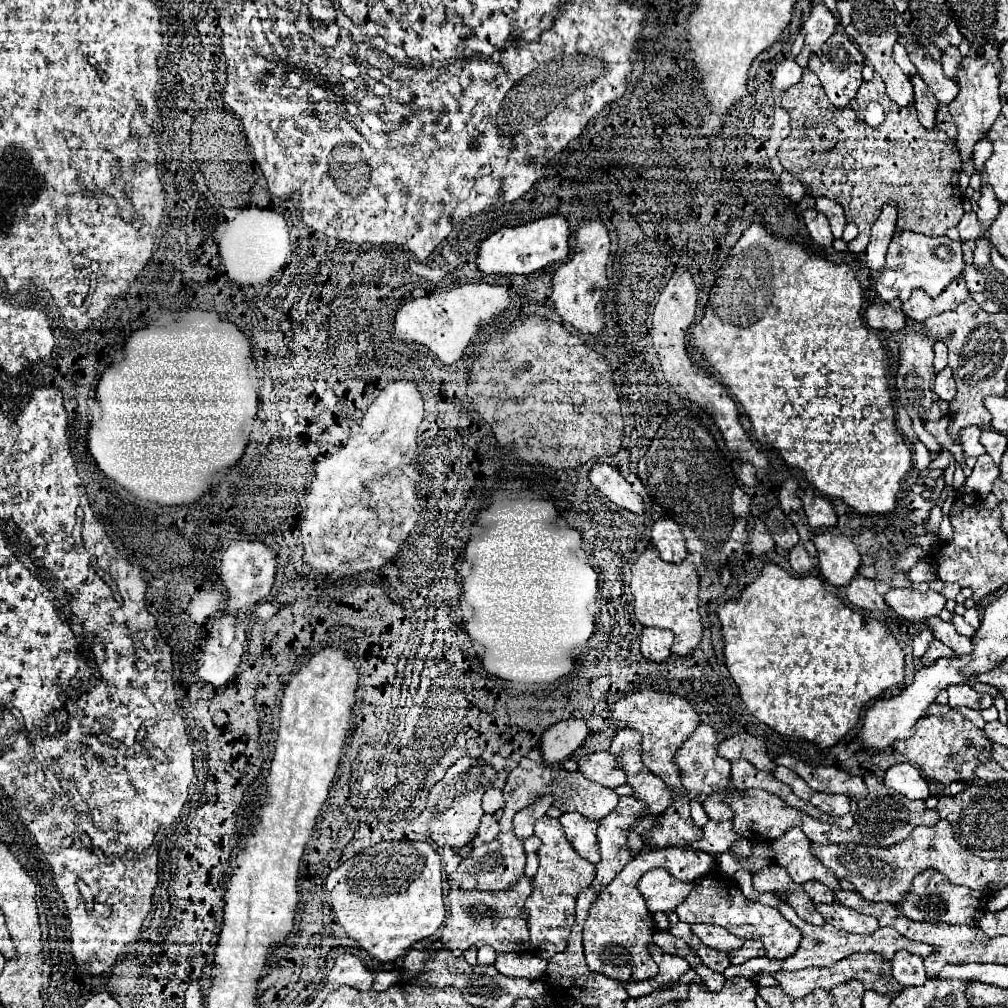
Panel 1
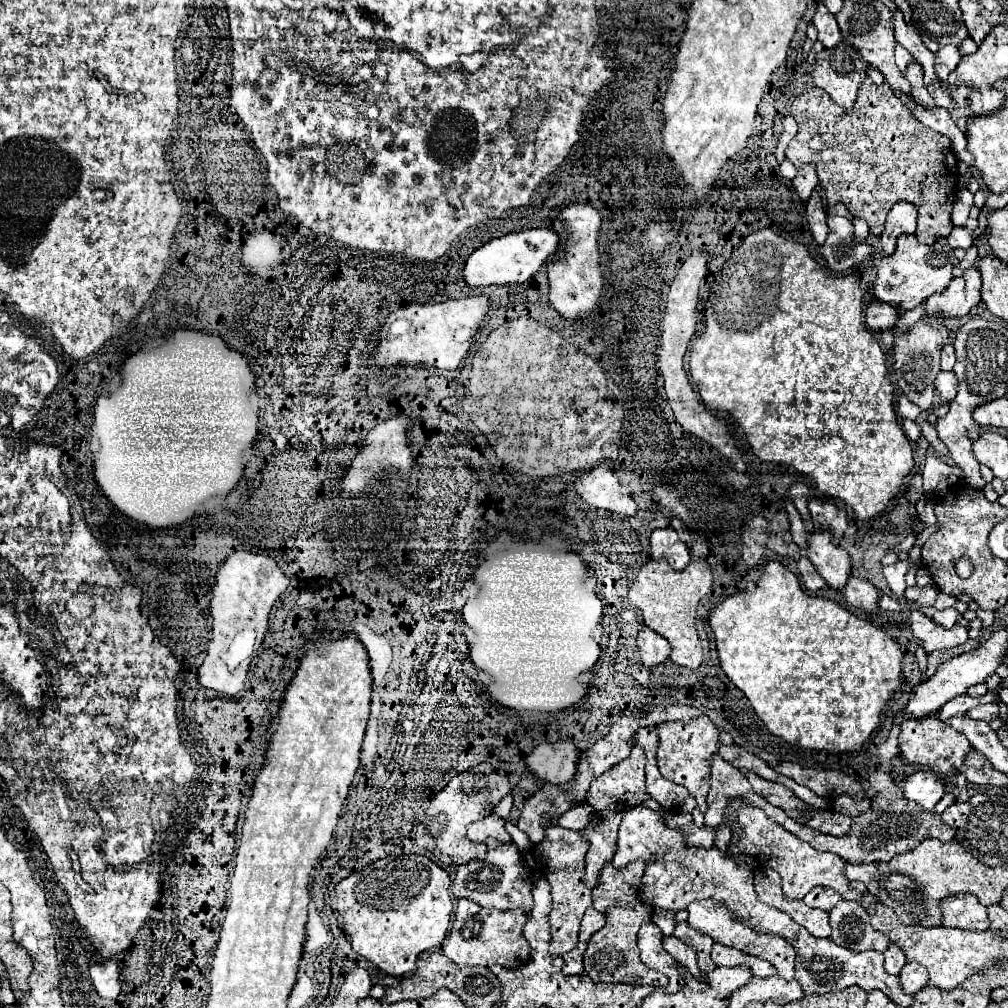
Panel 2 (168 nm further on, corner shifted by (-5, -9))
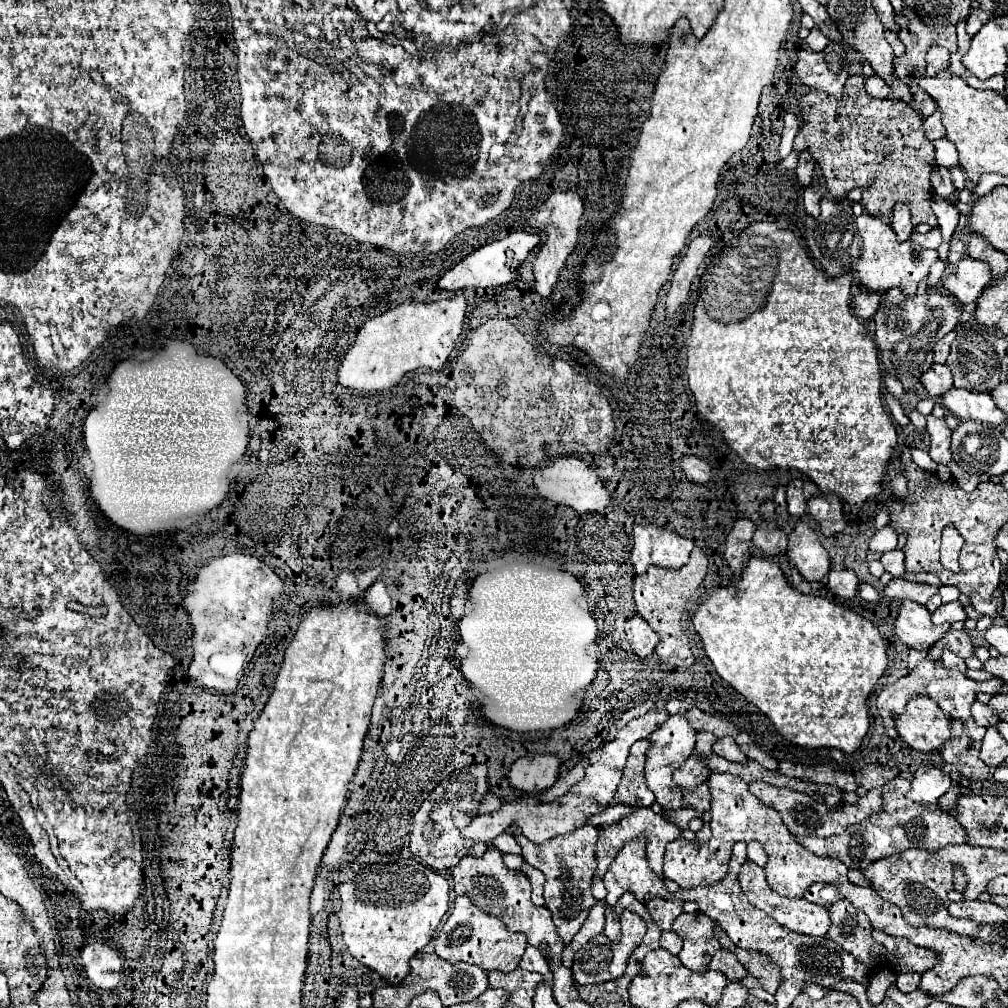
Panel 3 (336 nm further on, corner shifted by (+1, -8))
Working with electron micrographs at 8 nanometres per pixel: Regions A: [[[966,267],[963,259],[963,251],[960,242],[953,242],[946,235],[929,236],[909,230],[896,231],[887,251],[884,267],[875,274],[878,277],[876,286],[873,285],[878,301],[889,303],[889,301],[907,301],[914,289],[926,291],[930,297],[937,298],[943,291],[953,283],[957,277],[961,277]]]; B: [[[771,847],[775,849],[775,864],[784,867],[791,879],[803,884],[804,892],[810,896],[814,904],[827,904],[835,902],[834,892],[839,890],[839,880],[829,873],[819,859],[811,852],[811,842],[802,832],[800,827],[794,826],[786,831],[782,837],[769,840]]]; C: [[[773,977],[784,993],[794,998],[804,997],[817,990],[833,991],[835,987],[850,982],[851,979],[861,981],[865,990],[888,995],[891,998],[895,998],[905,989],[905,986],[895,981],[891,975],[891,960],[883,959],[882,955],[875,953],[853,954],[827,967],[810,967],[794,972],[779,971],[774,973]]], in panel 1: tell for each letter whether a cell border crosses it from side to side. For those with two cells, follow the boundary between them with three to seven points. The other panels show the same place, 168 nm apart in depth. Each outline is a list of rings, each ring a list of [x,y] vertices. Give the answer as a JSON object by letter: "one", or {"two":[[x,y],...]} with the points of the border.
{"A":"one","B":{"two":[[802,883],[806,880],[816,879],[833,890]]},"C":"one"}

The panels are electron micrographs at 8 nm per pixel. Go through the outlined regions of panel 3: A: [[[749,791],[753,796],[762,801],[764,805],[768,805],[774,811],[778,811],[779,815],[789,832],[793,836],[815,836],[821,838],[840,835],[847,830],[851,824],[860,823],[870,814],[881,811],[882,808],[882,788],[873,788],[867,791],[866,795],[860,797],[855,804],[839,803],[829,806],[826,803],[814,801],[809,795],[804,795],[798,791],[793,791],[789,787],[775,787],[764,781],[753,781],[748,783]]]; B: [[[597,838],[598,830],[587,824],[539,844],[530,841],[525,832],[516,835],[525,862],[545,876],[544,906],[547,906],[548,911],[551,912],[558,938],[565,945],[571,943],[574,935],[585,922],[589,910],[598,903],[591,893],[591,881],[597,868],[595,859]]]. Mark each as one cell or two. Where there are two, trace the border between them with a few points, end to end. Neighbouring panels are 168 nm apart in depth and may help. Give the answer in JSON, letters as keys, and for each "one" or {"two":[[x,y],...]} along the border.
{"A":"one","B":"one"}

